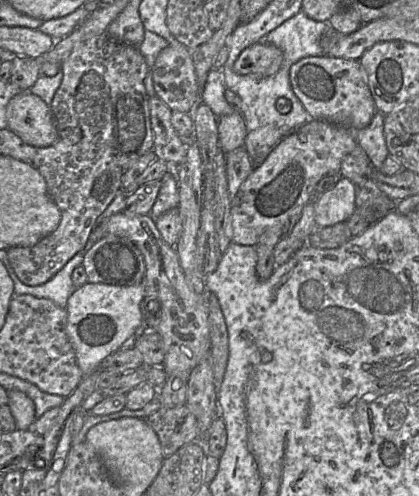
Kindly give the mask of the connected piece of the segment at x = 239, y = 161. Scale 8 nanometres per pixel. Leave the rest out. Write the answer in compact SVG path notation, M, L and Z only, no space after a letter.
M244 147L228 152L225 154L225 159L229 196L232 207L234 204L238 204L238 191L256 167L254 167Z

